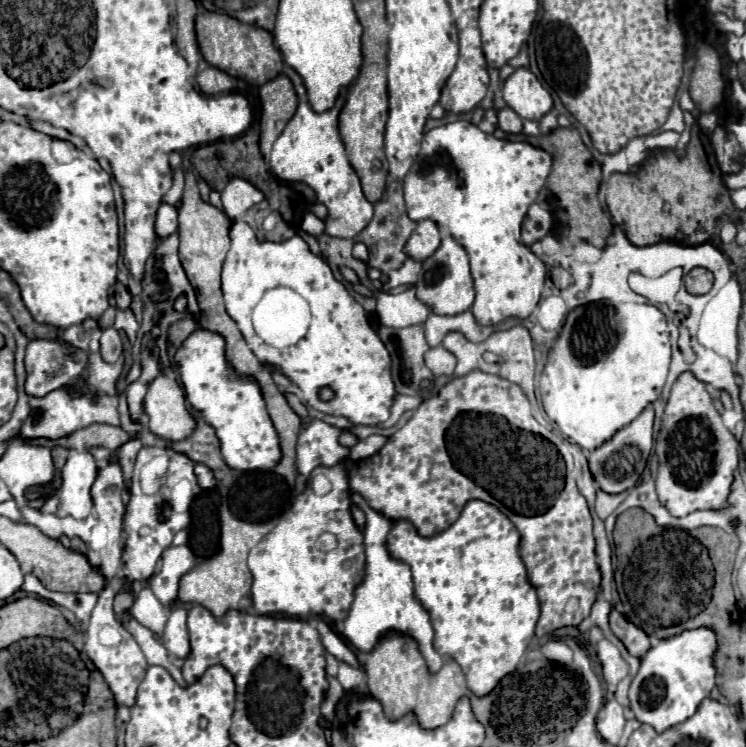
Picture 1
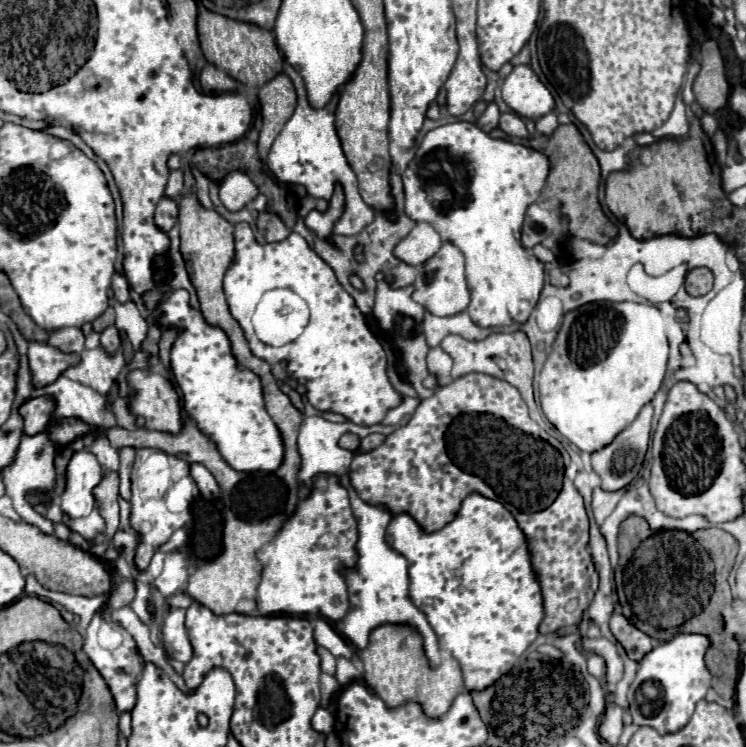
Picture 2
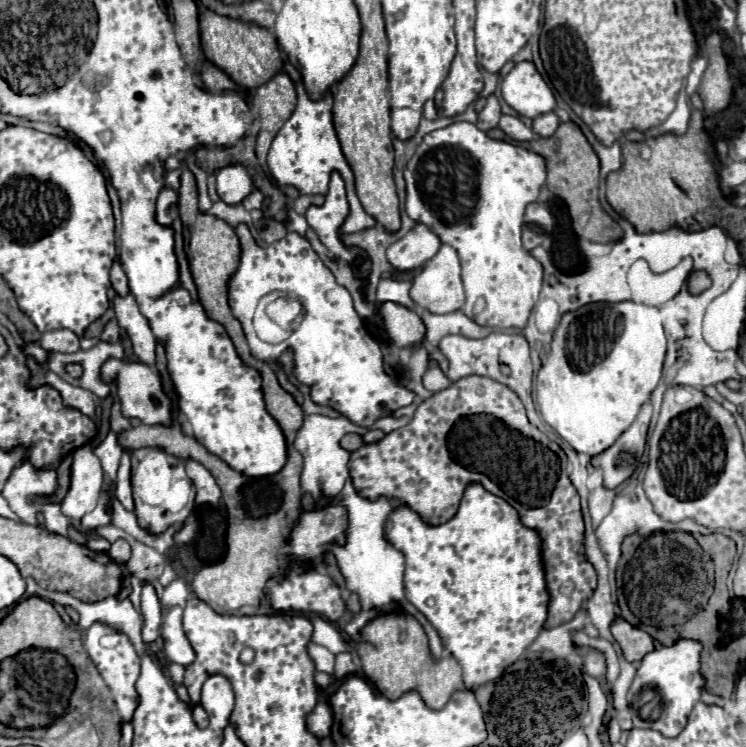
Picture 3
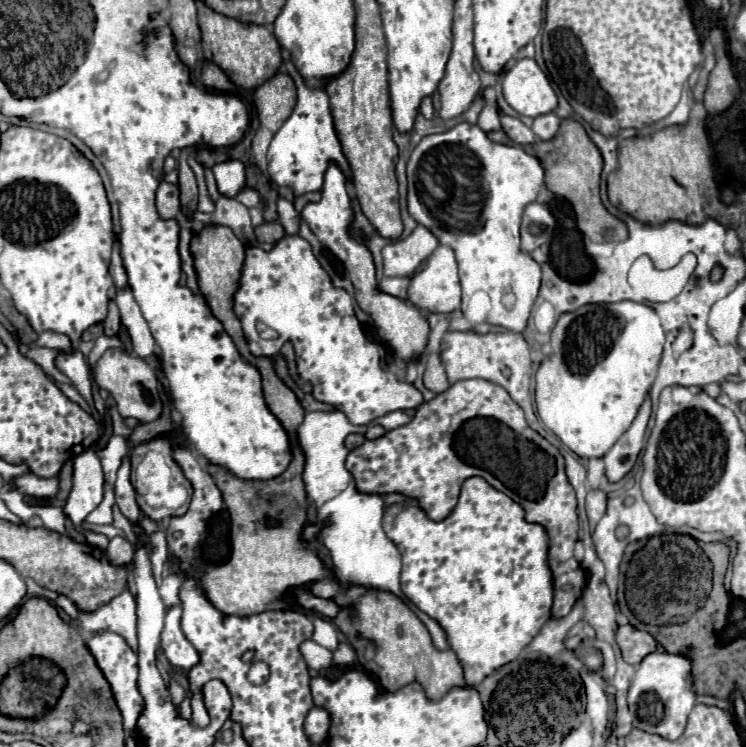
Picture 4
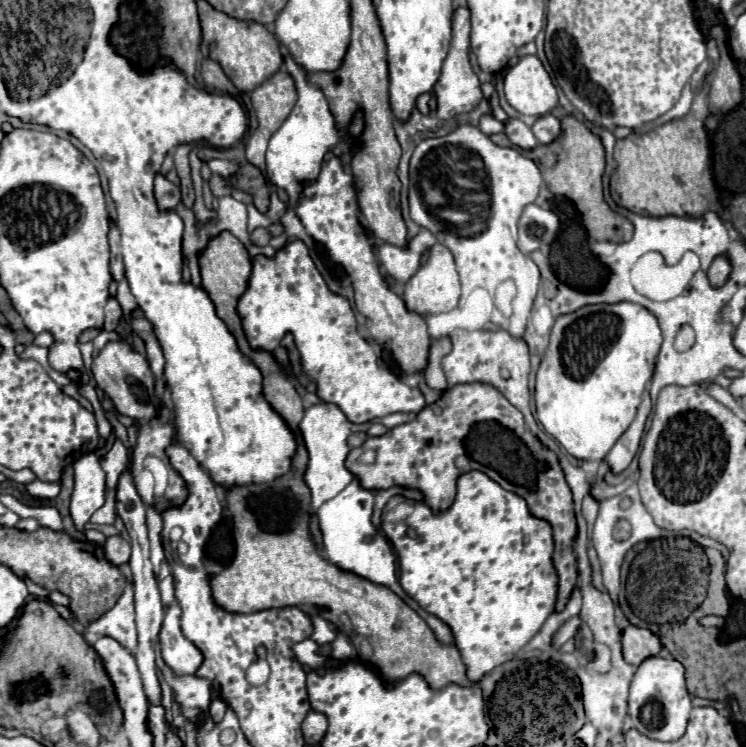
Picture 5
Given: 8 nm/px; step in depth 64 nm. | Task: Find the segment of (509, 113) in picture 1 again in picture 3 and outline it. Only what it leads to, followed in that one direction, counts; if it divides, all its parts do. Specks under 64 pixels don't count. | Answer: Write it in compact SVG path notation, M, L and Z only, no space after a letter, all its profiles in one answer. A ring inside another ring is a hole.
M502 116L500 118L500 128L512 138L512 140L518 140L518 142L526 142L526 140L532 140L534 138L534 132L532 128L528 128L520 118L516 116Z

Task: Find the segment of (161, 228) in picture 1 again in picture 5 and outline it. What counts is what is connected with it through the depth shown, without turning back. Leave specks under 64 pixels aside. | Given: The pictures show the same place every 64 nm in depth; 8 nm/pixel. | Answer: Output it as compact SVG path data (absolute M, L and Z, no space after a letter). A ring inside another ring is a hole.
M156 174L156 178L154 178L154 194L156 194L156 202L162 210L172 210L180 202L180 186L172 184L162 174Z

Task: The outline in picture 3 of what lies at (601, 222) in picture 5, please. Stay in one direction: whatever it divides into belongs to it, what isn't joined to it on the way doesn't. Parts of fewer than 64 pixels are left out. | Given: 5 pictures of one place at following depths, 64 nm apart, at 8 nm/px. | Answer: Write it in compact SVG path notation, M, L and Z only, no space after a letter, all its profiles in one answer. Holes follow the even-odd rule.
M574 122L560 124L554 136L540 138L536 136L530 142L520 144L546 160L548 178L546 186L552 194L562 198L568 204L568 212L572 216L572 228L578 236L584 236L592 242L618 242L622 238L622 228L616 220L612 220L598 202L598 182L600 182L600 160L592 146L588 144L586 136L582 134L580 126Z

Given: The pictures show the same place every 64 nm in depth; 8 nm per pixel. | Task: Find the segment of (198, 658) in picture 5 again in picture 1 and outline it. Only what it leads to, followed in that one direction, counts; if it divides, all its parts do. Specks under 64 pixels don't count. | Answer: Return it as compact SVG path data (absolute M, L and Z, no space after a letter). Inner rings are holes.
M174 608L168 616L162 644L170 654L176 658L186 658L190 654L190 642L188 642L188 628L186 628L186 610Z

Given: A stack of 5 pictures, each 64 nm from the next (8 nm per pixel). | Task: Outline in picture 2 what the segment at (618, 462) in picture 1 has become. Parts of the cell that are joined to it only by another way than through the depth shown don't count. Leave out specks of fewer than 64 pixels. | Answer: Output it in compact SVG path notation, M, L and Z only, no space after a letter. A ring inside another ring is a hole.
M646 404L638 418L626 428L622 430L612 444L608 444L606 448L598 450L592 454L592 468L594 472L602 478L602 488L604 490L620 490L624 486L628 486L636 474L640 472L642 468L642 462L644 462L644 454L648 450L648 442L650 442L650 424L652 424L652 404Z

